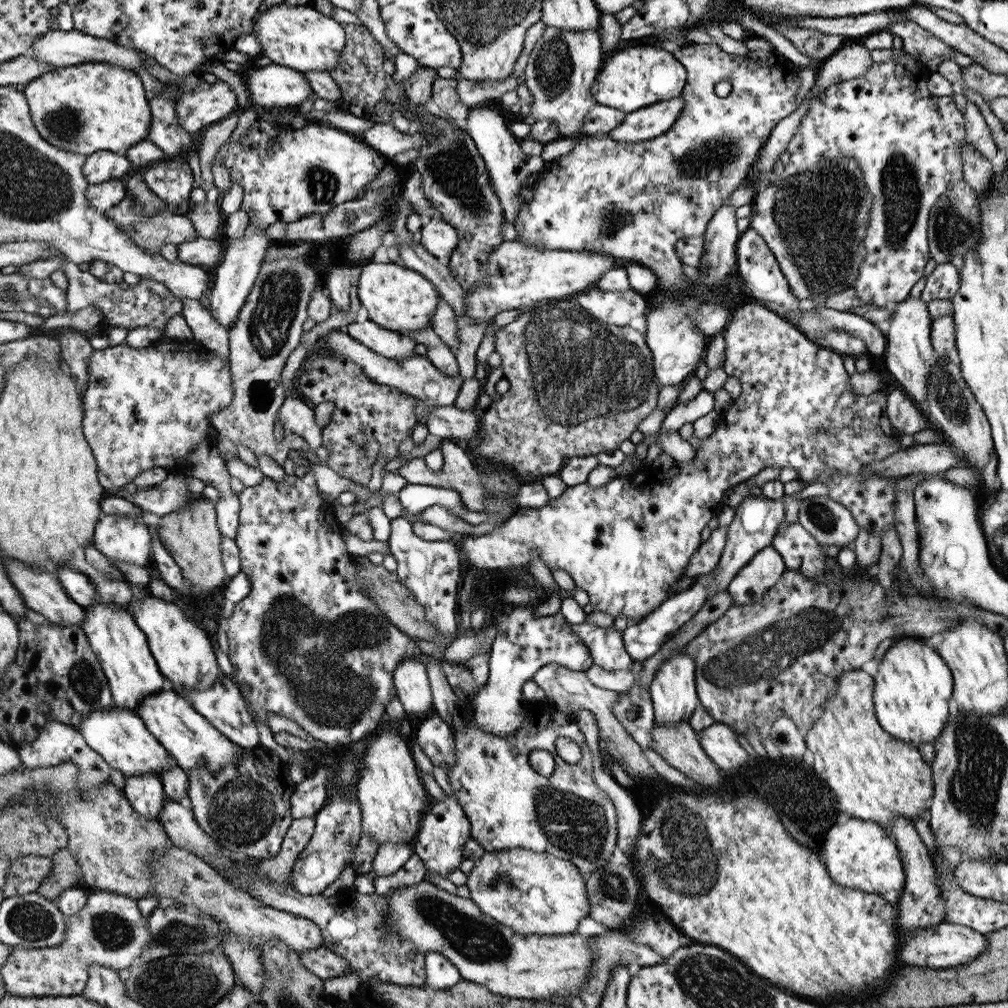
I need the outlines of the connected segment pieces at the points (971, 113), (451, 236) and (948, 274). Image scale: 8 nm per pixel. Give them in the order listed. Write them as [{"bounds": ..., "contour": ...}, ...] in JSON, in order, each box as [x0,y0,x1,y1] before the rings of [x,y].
[{"bounds":[963,101,1000,158],"contour":[[[967,101],[963,112],[965,120],[965,141],[968,141],[984,158],[991,158],[1000,150],[994,142],[990,127],[982,115],[980,108],[971,101]]]},{"bounds":[418,213,458,258],"contour":[[[435,213],[428,223],[424,223],[418,234],[418,242],[437,258],[451,257],[458,246],[457,231],[440,214]]]},{"bounds":[920,262,960,301],"contour":[[[950,262],[937,264],[933,272],[926,278],[926,286],[920,295],[922,301],[934,299],[951,299],[960,287],[960,273]]]}]

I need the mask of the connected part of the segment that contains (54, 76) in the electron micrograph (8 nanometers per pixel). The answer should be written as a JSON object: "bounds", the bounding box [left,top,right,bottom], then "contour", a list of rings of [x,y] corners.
{"bounds":[23,61,152,157],"contour":[[[90,61],[60,67],[46,71],[39,78],[31,81],[23,92],[38,132],[44,139],[64,151],[82,153],[87,157],[96,151],[112,151],[124,155],[134,143],[140,143],[148,138],[152,109],[149,107],[142,80],[137,76],[136,71],[126,69],[122,65],[114,65],[106,61]]]}

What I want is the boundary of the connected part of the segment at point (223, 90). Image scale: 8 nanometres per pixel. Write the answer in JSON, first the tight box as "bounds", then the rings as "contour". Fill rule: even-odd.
{"bounds":[176,80,237,132],"contour":[[[220,80],[214,85],[204,85],[193,93],[179,96],[176,101],[178,120],[186,132],[198,132],[235,113],[236,102],[237,97],[231,87]]]}

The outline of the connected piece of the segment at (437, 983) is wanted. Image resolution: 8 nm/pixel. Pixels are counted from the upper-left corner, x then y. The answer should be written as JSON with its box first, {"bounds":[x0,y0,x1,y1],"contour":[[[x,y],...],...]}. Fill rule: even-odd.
{"bounds":[424,953,462,992],"contour":[[[427,953],[424,955],[425,972],[427,980],[424,986],[429,987],[434,992],[449,990],[455,986],[462,976],[446,957],[439,953]]]}

